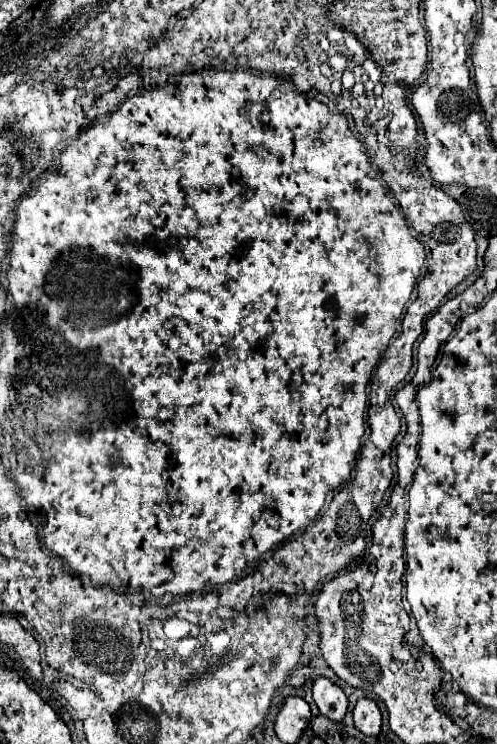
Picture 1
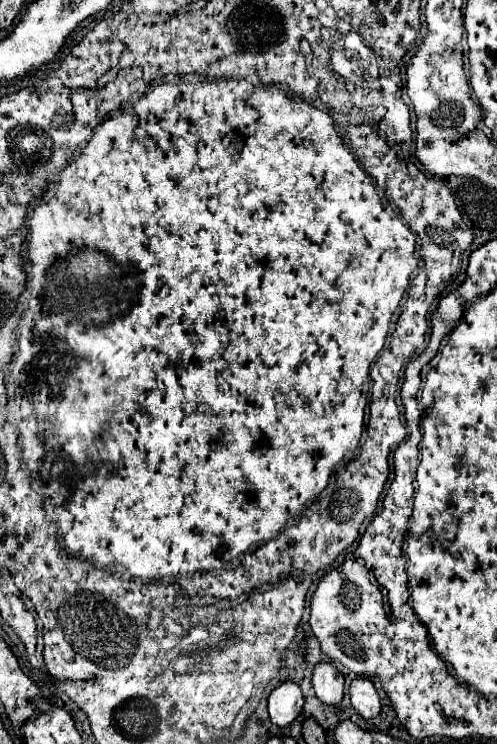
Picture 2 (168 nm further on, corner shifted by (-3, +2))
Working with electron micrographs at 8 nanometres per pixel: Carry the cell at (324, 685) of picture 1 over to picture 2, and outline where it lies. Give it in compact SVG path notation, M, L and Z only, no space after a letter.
M320 662L312 674L316 698L326 706L338 706L344 696L344 676L328 662Z

